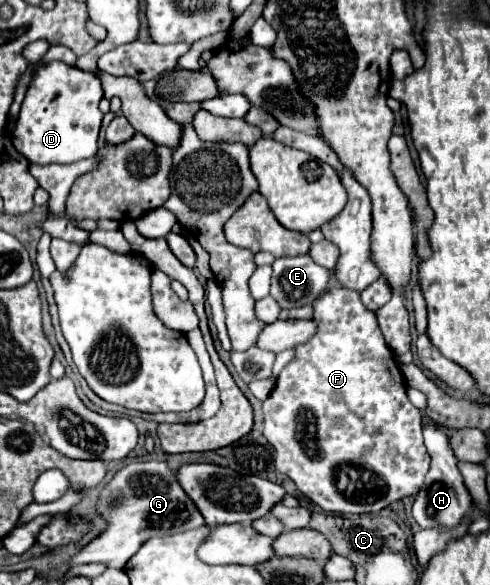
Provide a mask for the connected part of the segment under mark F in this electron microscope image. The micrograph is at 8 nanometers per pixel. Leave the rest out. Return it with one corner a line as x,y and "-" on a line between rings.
330,288
324,292
322,298
314,302
314,320
318,320
318,332
306,342
296,348
296,360
290,362
278,376
276,386
272,394
264,400
264,436
276,450
276,470
286,474
294,480
296,488
310,498
314,504
318,504
326,512
336,514
376,514
384,508
388,508
392,502
398,502
406,496
416,496
420,486
424,484
424,476
428,474
430,466
430,454
426,452
426,446
422,442
422,412
410,404
406,396
406,382
404,376
394,360
392,350
388,350
388,344
384,342
384,336
380,334
380,328
376,326
376,316
370,312
362,300
360,294
348,288

